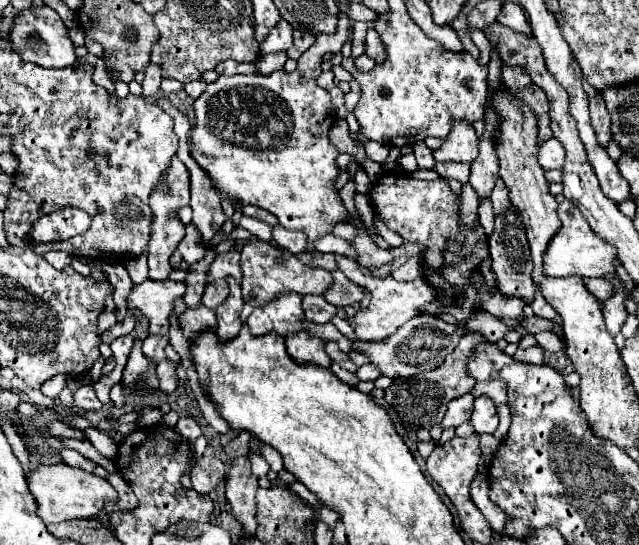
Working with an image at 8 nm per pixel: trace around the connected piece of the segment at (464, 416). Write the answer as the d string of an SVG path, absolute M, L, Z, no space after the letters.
M464 394L460 398L456 398L454 402L448 404L448 410L446 410L446 416L442 420L442 426L444 428L450 428L450 426L460 426L462 422L468 422L470 420L470 412L474 408L474 396L472 394Z

